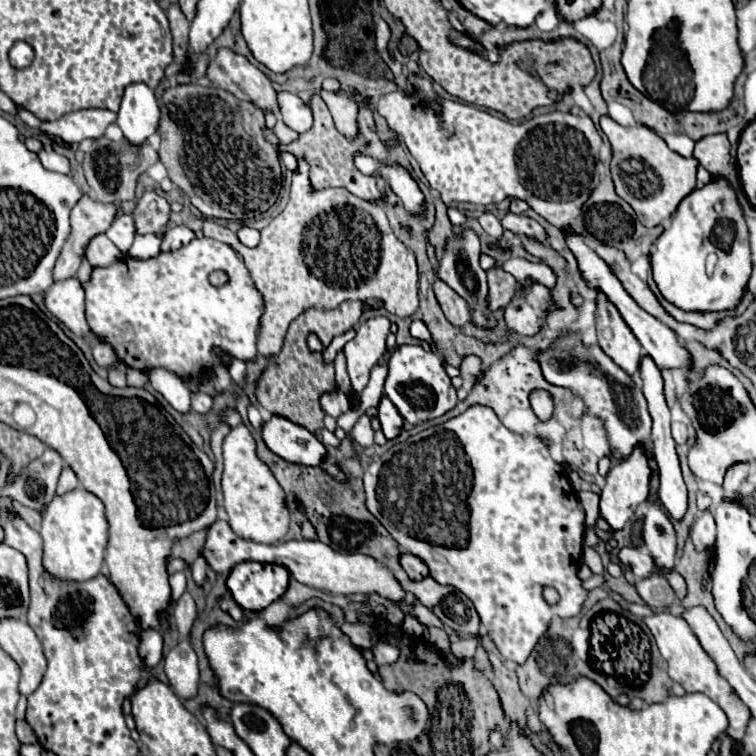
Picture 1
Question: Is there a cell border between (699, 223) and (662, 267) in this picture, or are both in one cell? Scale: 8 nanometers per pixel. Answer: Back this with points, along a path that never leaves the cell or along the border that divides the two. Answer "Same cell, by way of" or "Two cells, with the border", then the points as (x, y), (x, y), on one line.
Same cell, by way of (673, 256)

